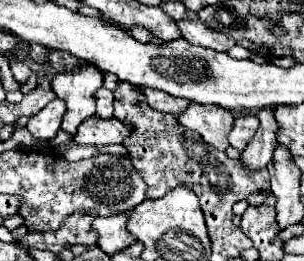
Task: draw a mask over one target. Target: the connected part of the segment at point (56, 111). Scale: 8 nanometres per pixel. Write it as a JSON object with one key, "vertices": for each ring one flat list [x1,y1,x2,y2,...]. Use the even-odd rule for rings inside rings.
{"vertices":[[55,98,41,112,37,112,37,116,29,118,27,128,37,140,51,140,61,126,63,114,65,114,65,102,61,98]]}

